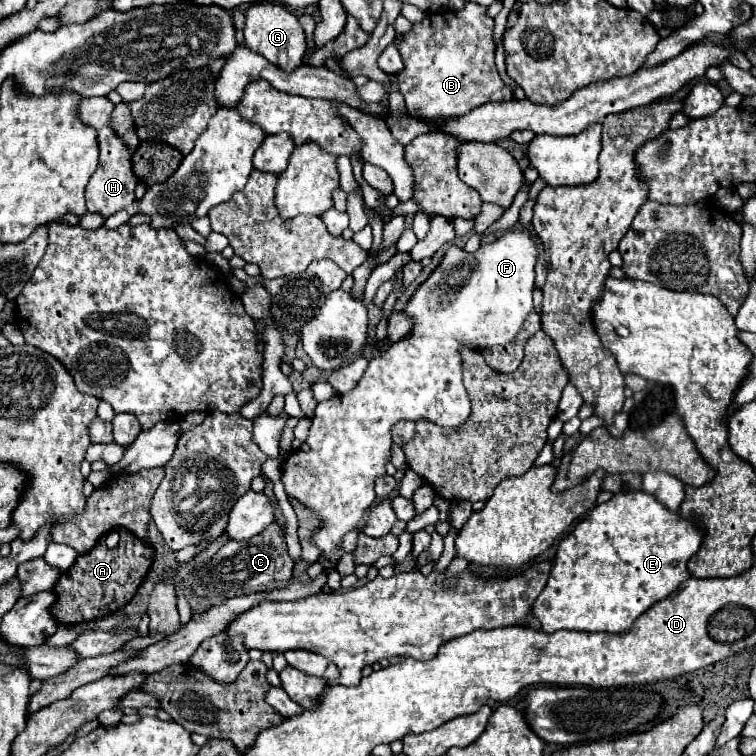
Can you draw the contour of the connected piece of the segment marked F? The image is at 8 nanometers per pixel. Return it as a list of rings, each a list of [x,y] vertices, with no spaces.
[[[512,228],[492,244],[480,246],[476,252],[468,254],[458,246],[450,246],[440,266],[434,274],[416,290],[406,306],[406,314],[414,318],[414,330],[410,338],[394,342],[378,358],[370,360],[358,386],[348,394],[338,394],[326,402],[320,402],[310,434],[308,452],[290,452],[284,462],[282,482],[288,496],[294,496],[302,506],[318,512],[324,518],[324,526],[314,536],[314,544],[330,554],[338,548],[342,536],[364,518],[364,514],[376,502],[374,480],[386,474],[386,462],[390,460],[390,426],[398,420],[418,420],[426,418],[442,428],[458,428],[470,416],[470,398],[462,384],[462,366],[458,348],[486,348],[494,344],[512,342],[518,334],[524,318],[534,310],[532,290],[534,290],[534,268],[538,258],[536,236],[526,228]]]

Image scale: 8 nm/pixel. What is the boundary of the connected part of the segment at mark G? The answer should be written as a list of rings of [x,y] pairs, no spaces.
[[[272,2],[252,4],[246,10],[244,38],[246,38],[246,46],[250,50],[262,54],[266,60],[270,60],[274,66],[278,66],[282,70],[292,70],[302,64],[302,56],[306,52],[306,36],[304,36],[304,30],[302,30],[296,14],[288,12],[286,6],[272,4]]]

